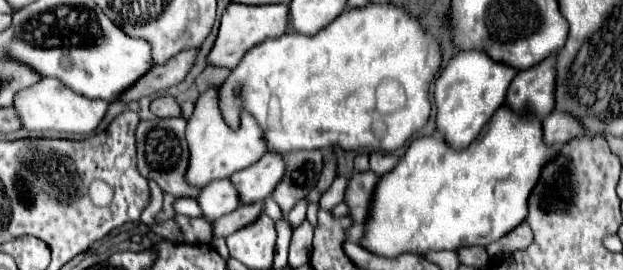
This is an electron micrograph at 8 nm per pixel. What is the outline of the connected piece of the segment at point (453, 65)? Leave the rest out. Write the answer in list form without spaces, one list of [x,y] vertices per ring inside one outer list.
[[[460,51],[450,59],[450,63],[442,69],[438,81],[434,83],[436,127],[448,147],[462,151],[476,139],[484,123],[504,103],[506,89],[514,75],[516,69],[492,61],[486,53],[480,51]]]

